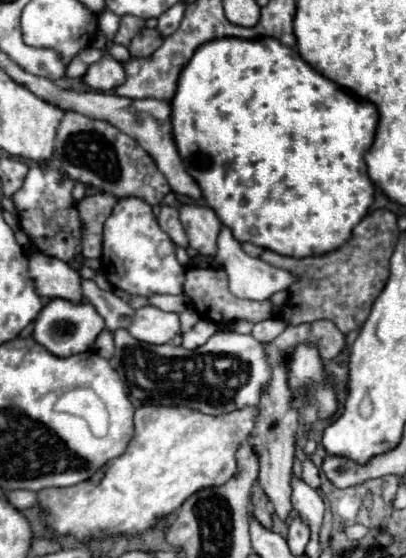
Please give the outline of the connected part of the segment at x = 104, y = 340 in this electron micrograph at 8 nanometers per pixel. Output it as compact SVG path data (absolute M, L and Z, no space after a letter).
M101 331L97 335L97 341L95 341L95 353L105 357L105 359L111 359L113 357L113 333L111 331Z

